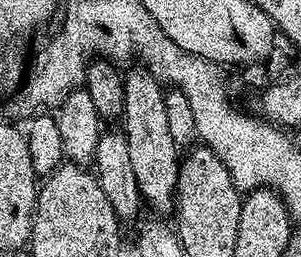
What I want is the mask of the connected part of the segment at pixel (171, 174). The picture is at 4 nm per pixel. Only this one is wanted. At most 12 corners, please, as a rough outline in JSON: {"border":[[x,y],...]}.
{"border":[[148,69],[125,78],[123,132],[144,204],[172,214],[179,146],[166,90]]}

